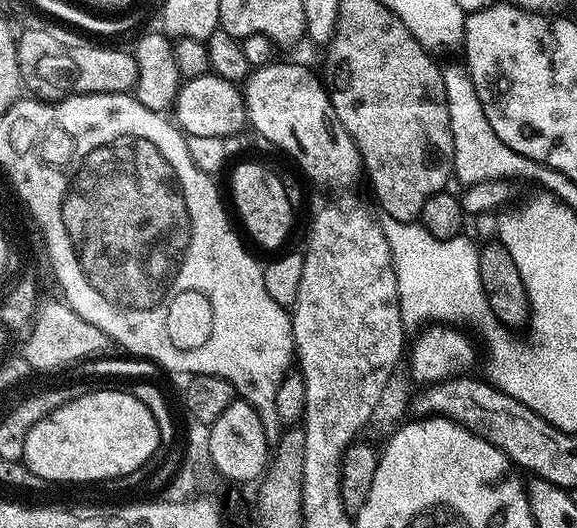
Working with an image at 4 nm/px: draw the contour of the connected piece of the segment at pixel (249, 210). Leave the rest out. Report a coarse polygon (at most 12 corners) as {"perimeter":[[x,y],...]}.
{"perimeter":[[260,162],[232,170],[243,233],[279,251],[294,208],[284,178]]}

